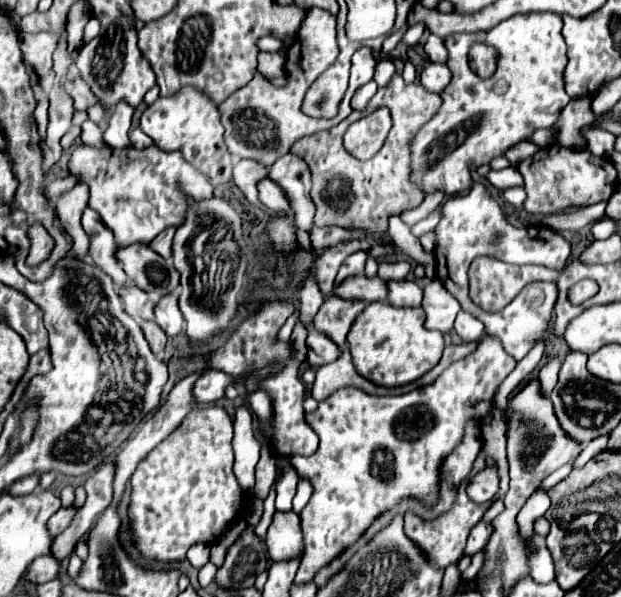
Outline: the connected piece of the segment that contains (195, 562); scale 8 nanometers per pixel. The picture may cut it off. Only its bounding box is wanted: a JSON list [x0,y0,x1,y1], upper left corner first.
[186,544,210,568]

